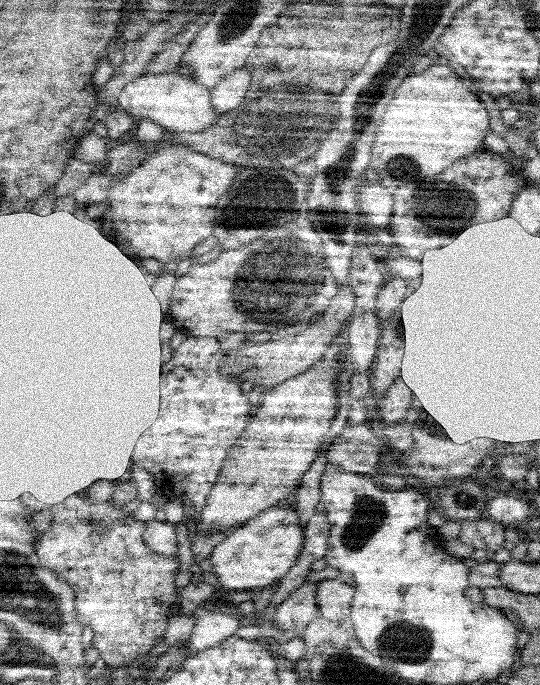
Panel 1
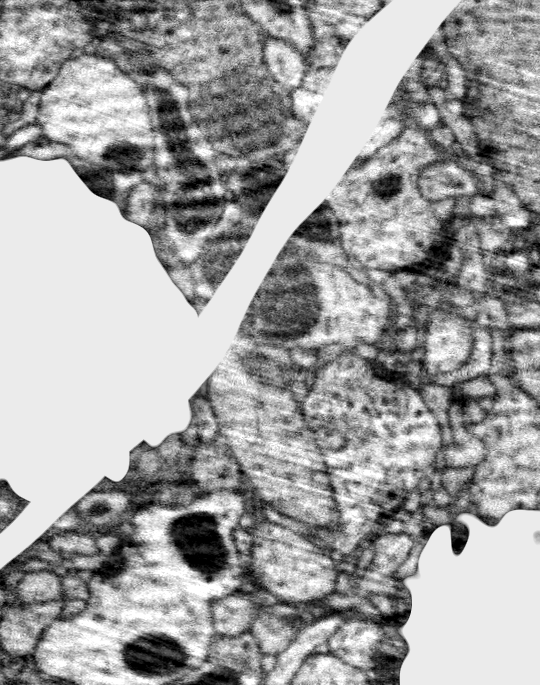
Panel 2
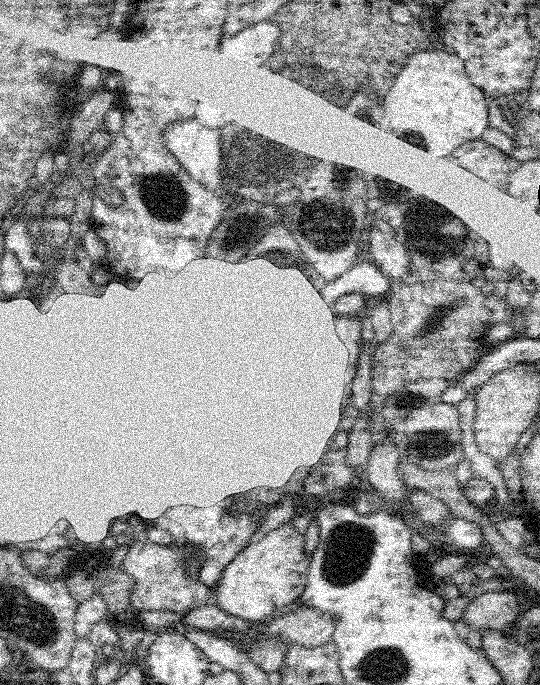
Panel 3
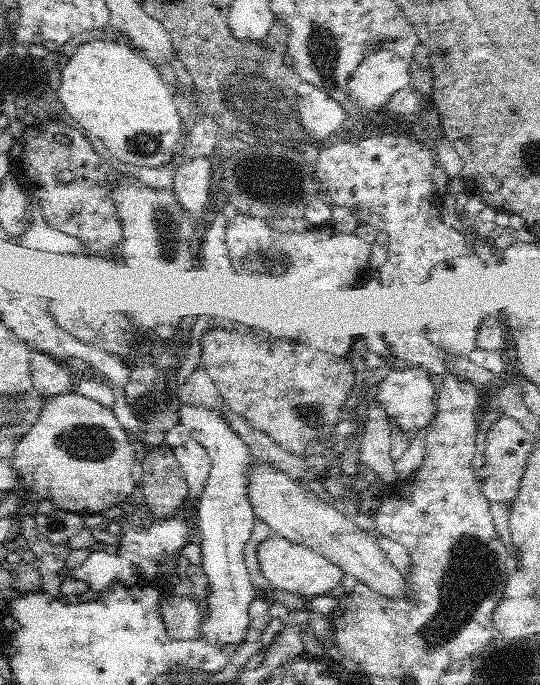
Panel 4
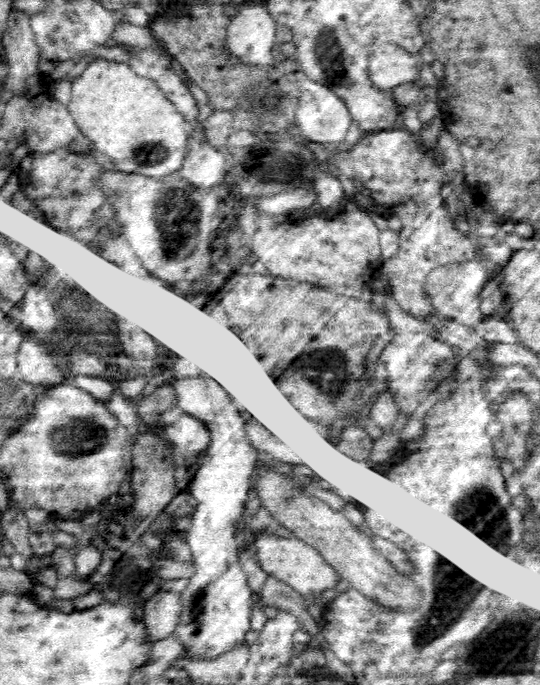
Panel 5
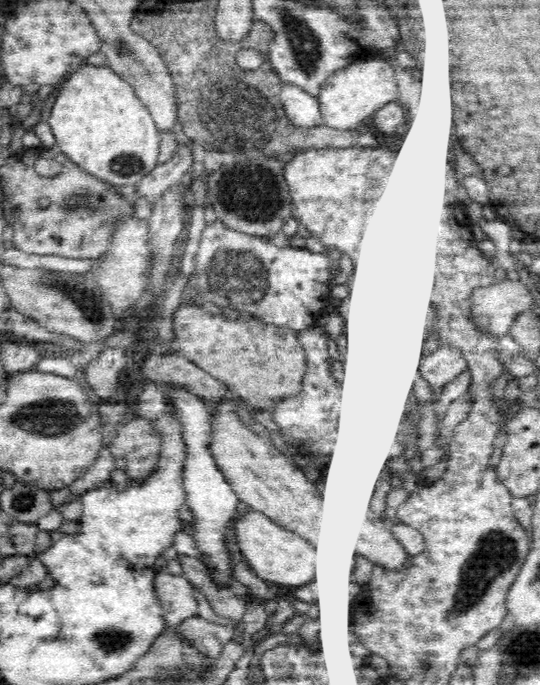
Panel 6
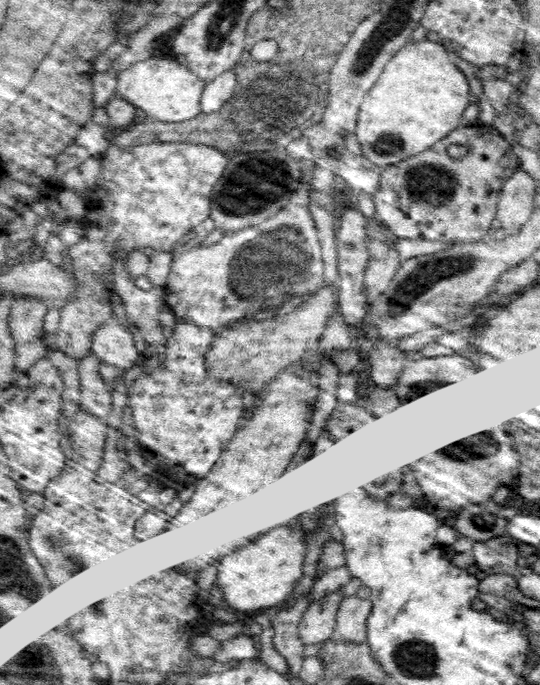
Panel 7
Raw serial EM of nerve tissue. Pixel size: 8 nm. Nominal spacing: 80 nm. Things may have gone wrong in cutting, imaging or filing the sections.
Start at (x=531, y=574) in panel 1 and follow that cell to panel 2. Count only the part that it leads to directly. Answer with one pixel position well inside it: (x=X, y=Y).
(x=38, y=586)

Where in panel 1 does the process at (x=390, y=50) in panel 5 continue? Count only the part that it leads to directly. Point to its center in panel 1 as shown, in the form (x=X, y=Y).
(x=172, y=101)

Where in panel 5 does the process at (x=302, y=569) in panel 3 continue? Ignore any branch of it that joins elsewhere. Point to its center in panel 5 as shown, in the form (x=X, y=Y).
(x=301, y=565)

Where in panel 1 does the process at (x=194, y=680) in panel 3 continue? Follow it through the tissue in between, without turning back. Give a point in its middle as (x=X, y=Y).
(x=210, y=628)

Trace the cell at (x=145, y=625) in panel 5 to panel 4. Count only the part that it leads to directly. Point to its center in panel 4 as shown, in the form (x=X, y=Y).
(x=179, y=616)

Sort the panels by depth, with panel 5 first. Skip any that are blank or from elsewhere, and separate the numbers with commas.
5, 4, 6, 7, 1, 2, 3

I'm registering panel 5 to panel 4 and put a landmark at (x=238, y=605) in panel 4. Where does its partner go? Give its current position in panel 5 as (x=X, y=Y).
(x=232, y=599)

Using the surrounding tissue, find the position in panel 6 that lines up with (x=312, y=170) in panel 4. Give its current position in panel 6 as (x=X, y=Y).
(x=285, y=178)

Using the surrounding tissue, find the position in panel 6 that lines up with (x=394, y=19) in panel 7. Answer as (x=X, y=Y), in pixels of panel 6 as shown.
(x=123, y=43)

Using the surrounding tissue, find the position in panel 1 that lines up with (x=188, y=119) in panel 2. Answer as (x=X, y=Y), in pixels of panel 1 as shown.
(x=340, y=128)

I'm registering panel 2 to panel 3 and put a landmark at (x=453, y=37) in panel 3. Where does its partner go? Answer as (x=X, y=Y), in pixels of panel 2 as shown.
(x=77, y=37)

